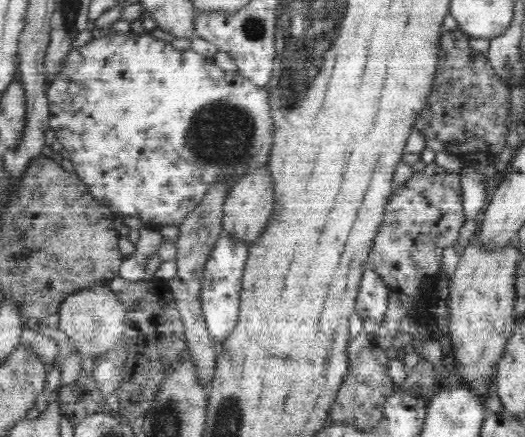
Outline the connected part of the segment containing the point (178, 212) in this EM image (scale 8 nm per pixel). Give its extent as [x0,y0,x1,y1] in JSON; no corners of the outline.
[46,31,274,231]

